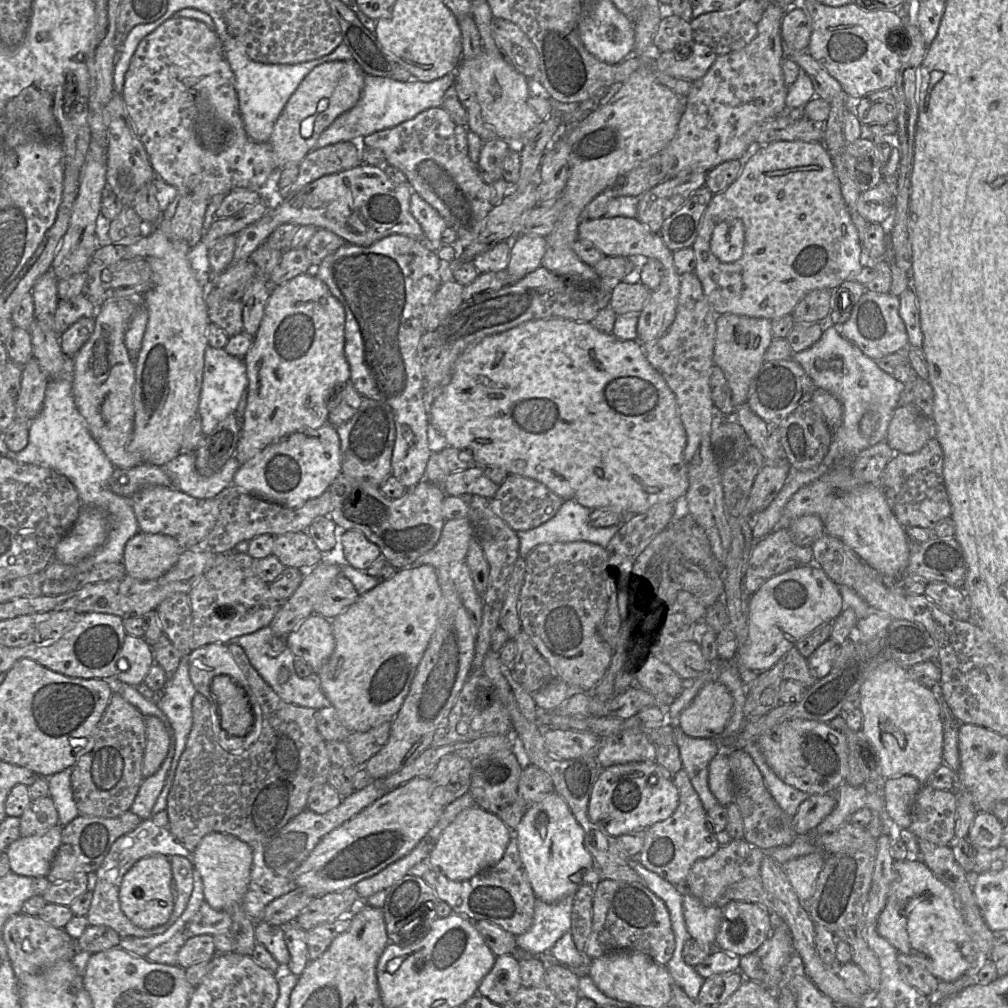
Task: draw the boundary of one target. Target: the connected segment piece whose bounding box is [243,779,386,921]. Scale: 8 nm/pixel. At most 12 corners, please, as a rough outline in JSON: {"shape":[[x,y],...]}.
{"shape":[[383,779],[324,814],[308,808],[252,846],[243,909],[254,921],[296,888],[320,840],[381,797]]}

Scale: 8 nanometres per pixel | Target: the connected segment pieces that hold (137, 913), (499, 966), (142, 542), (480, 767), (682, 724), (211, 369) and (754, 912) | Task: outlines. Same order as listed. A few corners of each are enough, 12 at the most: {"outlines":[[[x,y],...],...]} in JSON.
{"outlines":[[[169,857],[137,861],[121,910],[135,926],[165,924],[174,909]],[[496,957],[477,994],[503,1006],[521,987],[519,959]],[[140,531],[126,543],[131,577],[153,580],[183,551],[171,536]],[[511,750],[472,761],[475,805],[516,830],[529,805]],[[707,682],[681,712],[690,737],[720,737],[733,698]],[[208,346],[198,415],[205,436],[242,420],[243,360]],[[759,904],[722,908],[716,948],[756,953],[772,932]]]}

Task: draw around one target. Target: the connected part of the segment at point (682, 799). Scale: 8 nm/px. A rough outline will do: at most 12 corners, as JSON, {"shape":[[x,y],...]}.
{"shape":[[684,769],[679,804],[646,829],[638,856],[686,889],[692,866],[720,848]]}

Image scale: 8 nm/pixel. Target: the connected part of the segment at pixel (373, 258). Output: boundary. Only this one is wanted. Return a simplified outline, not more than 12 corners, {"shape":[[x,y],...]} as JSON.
{"shape":[[346,243],[311,269],[345,309],[363,398],[389,405],[391,475],[432,454],[418,346],[444,281],[426,243]]}

